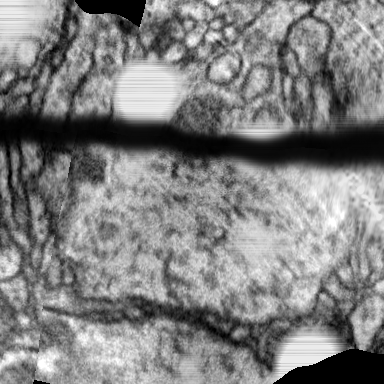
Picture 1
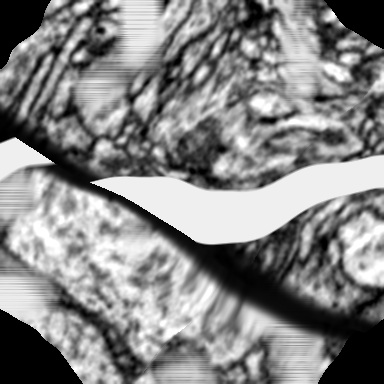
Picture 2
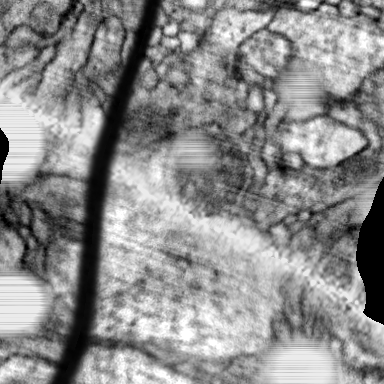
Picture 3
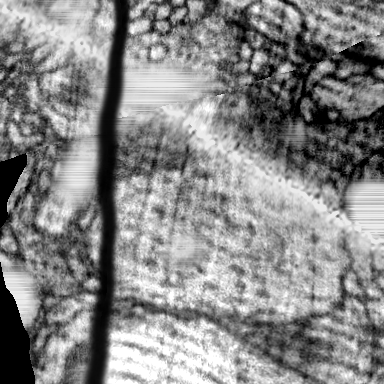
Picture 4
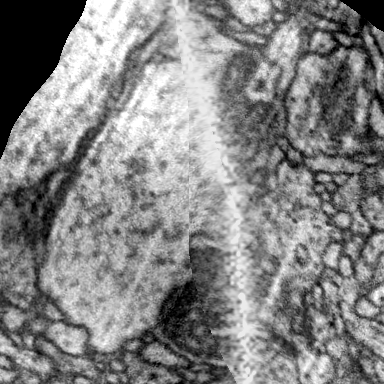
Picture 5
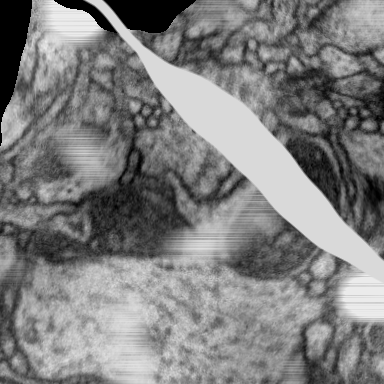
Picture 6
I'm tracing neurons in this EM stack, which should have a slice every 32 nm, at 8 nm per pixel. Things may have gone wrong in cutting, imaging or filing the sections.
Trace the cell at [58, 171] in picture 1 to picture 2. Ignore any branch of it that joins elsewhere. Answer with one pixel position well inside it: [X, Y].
[65, 137]

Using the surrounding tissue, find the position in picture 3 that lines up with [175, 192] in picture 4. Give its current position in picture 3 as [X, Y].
[125, 224]

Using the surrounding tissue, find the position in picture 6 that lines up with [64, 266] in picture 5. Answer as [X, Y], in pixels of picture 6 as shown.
[253, 383]

